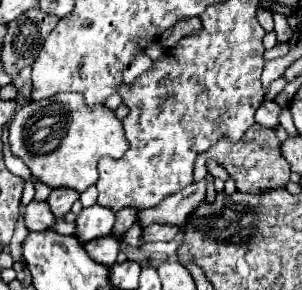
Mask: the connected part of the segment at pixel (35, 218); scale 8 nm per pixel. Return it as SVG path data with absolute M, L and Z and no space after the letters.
M32 200L26 210L24 210L24 224L30 232L40 232L50 228L56 222L56 218L52 216L50 208L46 202L36 202Z

